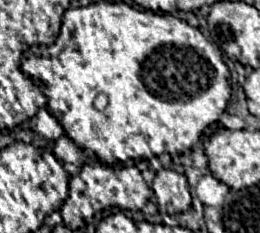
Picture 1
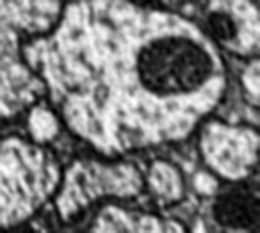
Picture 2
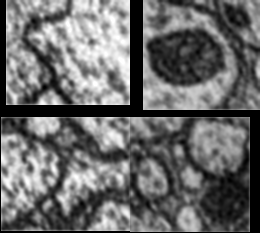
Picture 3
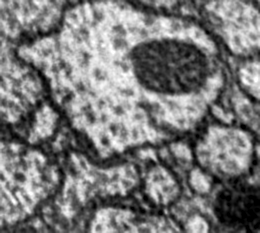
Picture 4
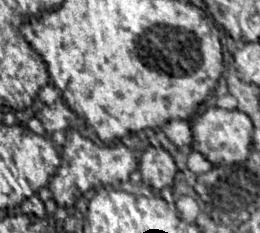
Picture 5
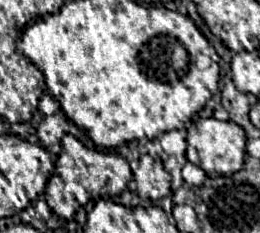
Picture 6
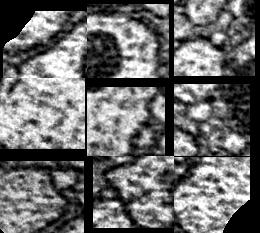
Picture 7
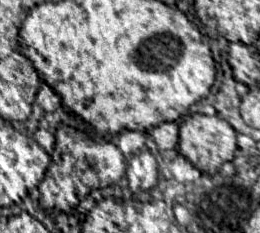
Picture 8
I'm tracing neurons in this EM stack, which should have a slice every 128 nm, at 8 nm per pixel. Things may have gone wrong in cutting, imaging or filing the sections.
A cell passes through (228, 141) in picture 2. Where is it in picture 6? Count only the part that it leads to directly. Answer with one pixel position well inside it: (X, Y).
(220, 148)

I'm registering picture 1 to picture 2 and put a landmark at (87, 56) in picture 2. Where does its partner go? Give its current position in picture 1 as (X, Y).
(89, 62)

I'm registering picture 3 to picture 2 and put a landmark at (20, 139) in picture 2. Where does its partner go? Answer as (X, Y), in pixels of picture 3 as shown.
(23, 136)

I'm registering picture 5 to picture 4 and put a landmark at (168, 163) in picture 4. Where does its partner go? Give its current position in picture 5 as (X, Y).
(169, 150)

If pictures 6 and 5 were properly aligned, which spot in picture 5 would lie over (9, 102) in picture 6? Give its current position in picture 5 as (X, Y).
(11, 88)

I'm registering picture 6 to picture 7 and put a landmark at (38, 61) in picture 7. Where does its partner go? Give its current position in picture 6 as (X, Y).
(123, 1)

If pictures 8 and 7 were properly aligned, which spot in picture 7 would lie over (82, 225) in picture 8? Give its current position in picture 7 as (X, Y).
(175, 223)

